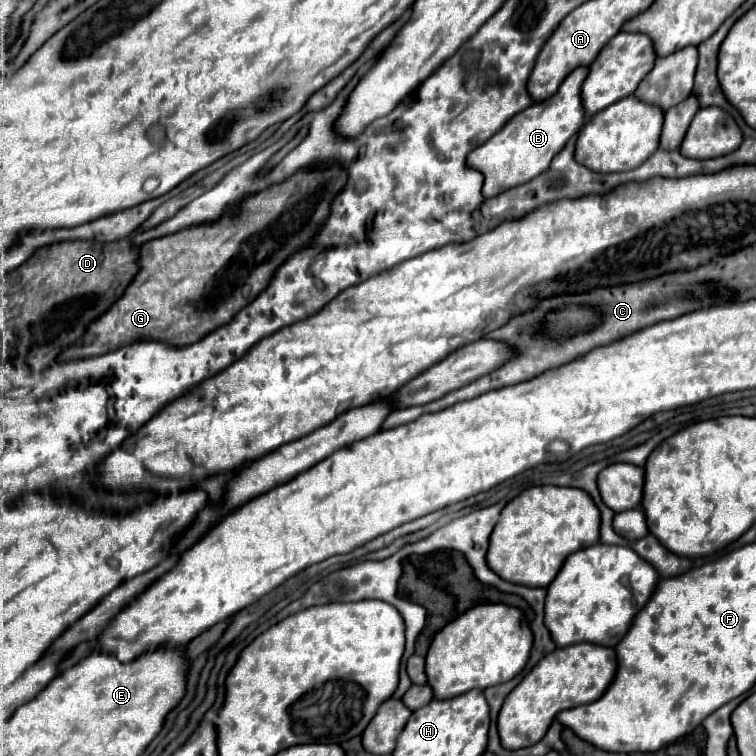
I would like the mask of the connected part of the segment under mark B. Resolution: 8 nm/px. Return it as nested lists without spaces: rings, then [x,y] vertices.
[[[579,67],[575,69],[559,87],[559,93],[555,93],[551,99],[533,103],[523,113],[515,115],[495,137],[491,137],[485,145],[471,151],[467,157],[467,163],[481,171],[485,177],[483,183],[483,195],[495,197],[511,187],[517,187],[525,181],[531,181],[539,173],[547,171],[551,165],[551,159],[559,149],[565,147],[565,143],[579,133],[579,129],[585,123],[585,111],[581,105],[581,87],[587,79],[589,69]]]

